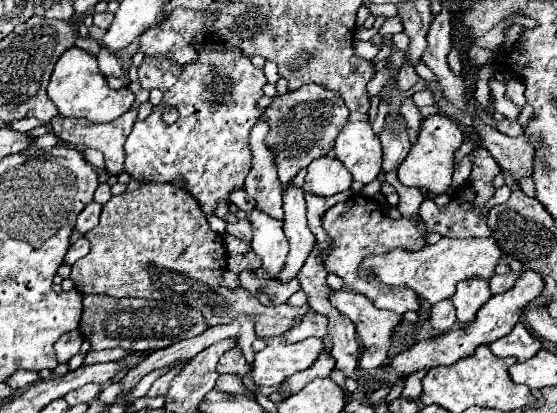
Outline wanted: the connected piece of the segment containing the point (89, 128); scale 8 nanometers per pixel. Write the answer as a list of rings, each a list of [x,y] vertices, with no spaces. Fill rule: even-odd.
[[[130,109],[128,113],[120,115],[116,121],[110,121],[110,123],[88,123],[84,119],[68,119],[68,117],[54,117],[50,121],[50,127],[52,127],[52,133],[64,141],[66,145],[70,147],[76,147],[76,149],[82,149],[82,147],[94,147],[98,151],[104,153],[104,163],[106,163],[106,171],[108,175],[120,175],[124,171],[124,141],[126,137],[130,135],[132,131],[132,125],[136,121],[136,109]]]

